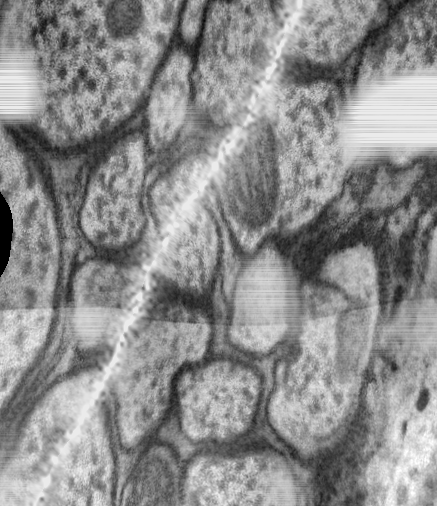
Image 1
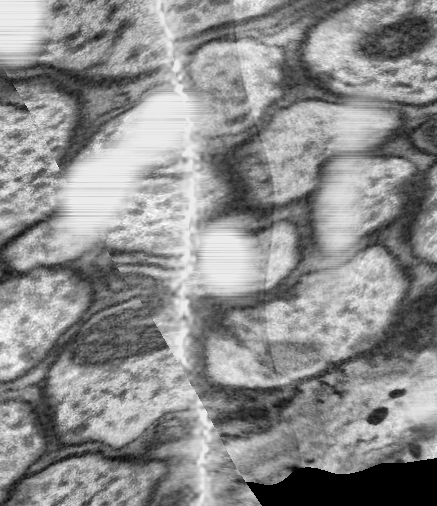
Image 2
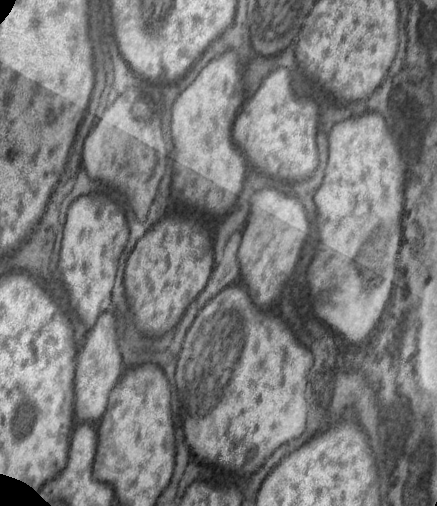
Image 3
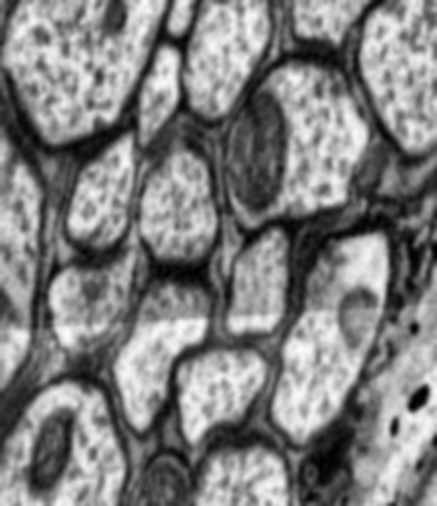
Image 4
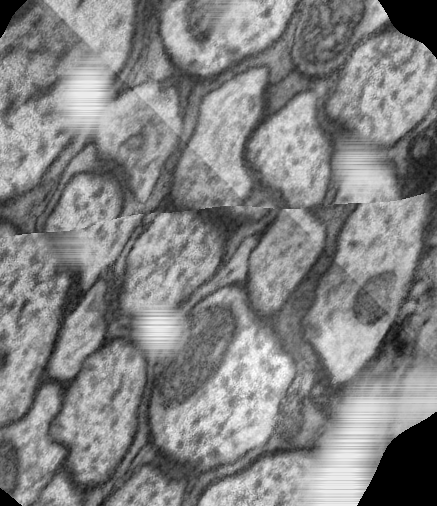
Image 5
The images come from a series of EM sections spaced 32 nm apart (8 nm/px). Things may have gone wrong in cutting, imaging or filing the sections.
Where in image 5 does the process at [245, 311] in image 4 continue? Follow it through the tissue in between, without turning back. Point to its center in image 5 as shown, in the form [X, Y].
[283, 257]

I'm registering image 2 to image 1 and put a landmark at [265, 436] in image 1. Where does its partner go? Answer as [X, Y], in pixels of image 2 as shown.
[398, 238]

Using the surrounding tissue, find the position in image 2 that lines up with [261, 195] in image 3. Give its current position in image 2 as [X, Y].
[289, 225]

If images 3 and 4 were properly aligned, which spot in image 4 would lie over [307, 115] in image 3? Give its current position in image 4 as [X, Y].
[237, 416]

